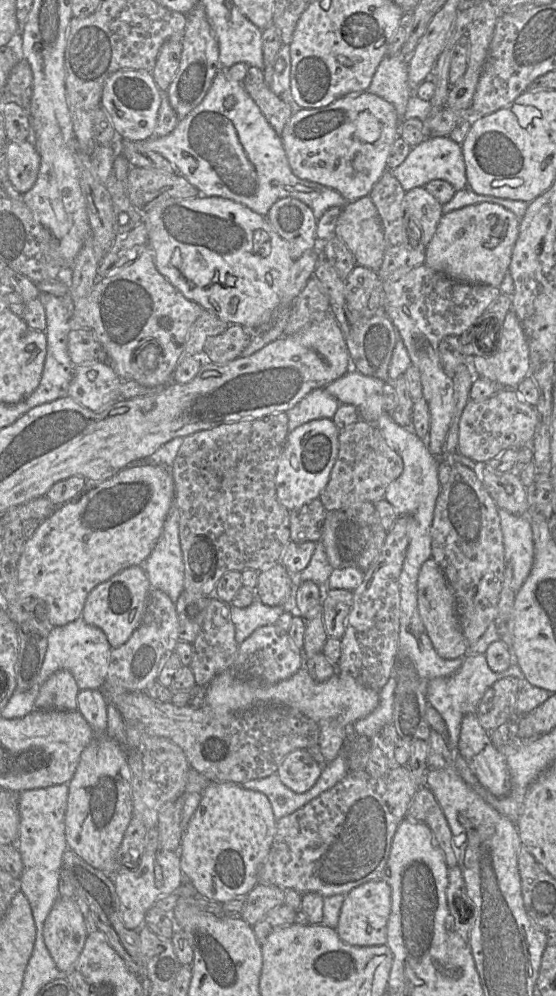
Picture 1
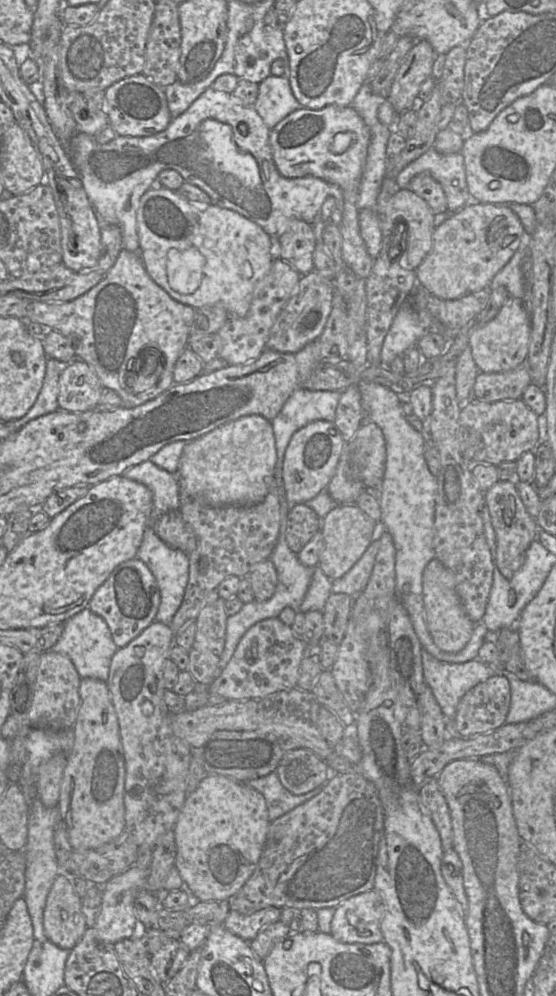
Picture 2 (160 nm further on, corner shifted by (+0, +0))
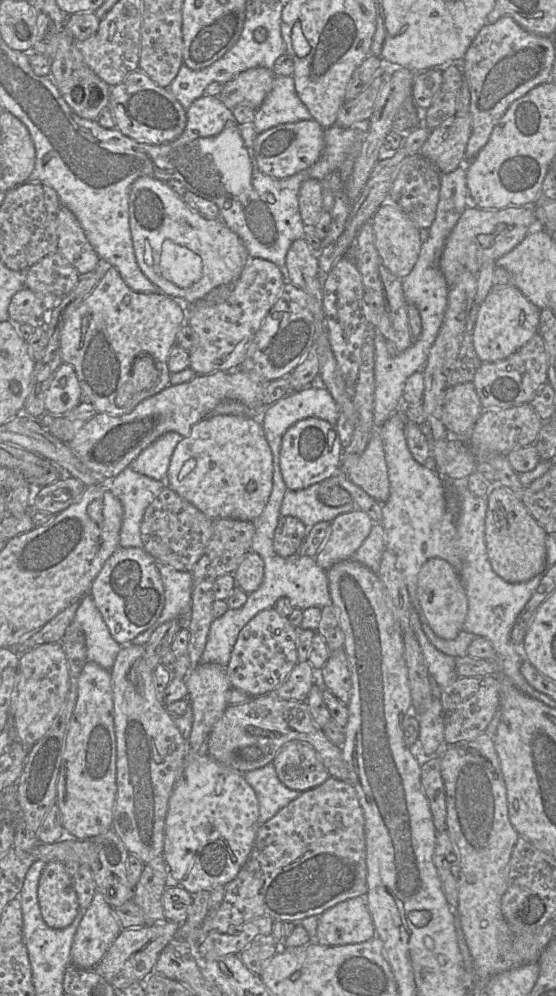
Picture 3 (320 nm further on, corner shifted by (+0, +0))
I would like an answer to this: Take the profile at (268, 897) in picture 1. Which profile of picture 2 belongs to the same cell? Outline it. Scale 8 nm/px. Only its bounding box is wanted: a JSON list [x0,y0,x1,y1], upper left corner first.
[222,906,281,942]

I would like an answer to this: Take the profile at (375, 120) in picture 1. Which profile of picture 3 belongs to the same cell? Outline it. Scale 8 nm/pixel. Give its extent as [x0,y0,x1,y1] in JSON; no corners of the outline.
[253,119,325,179]

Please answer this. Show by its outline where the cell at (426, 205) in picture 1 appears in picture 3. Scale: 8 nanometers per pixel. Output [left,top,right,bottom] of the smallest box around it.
[371,202,422,279]

